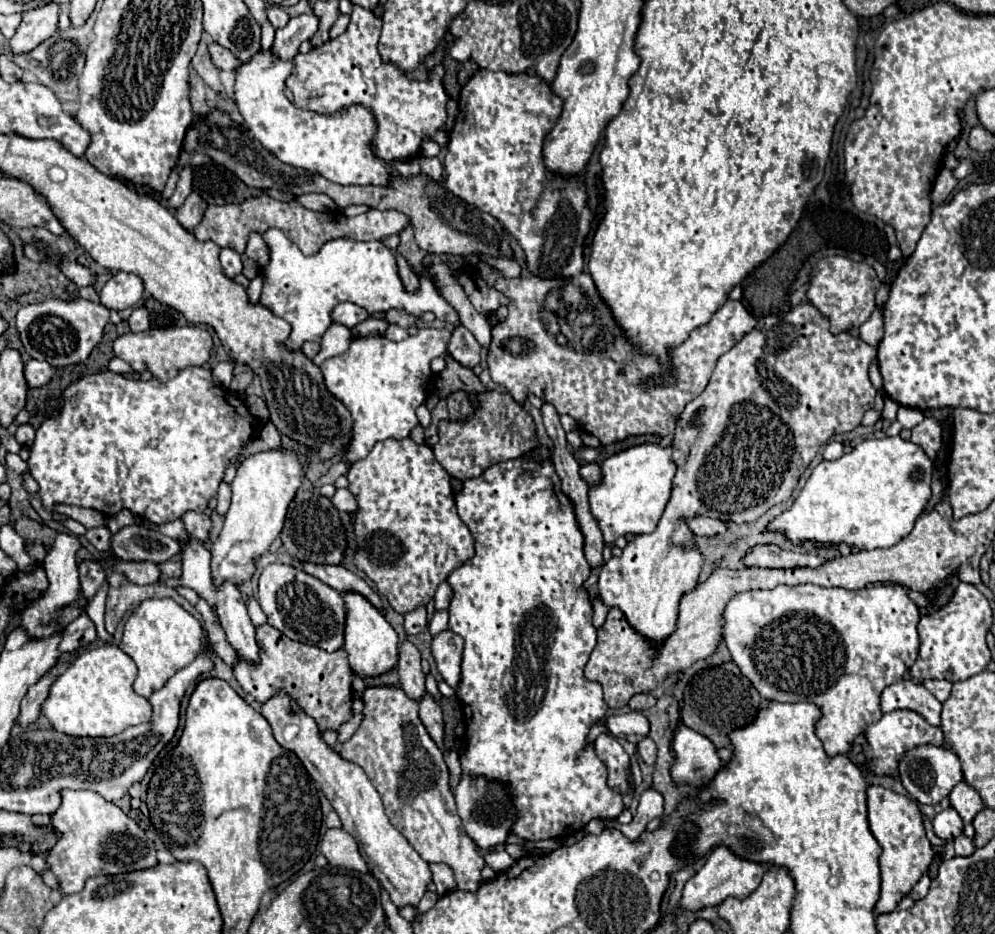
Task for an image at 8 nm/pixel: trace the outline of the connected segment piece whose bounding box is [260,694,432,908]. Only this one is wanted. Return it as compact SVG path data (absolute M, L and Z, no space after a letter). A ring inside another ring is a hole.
M276 694L272 700L260 706L260 712L270 722L276 742L300 758L308 774L320 784L326 798L330 798L332 808L338 812L342 820L342 828L350 836L354 836L372 876L390 894L390 900L396 904L396 908L416 908L422 896L426 894L428 884L432 882L432 870L428 862L422 860L418 852L408 844L408 840L390 824L390 820L384 814L382 800L372 782L368 780L368 776L364 774L364 770L340 758L338 752L330 750L322 742L316 722L302 710L298 710L298 706L286 694Z

